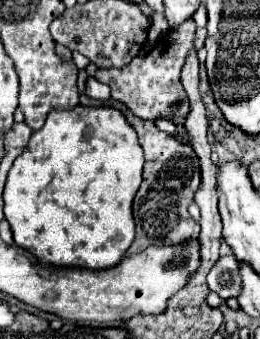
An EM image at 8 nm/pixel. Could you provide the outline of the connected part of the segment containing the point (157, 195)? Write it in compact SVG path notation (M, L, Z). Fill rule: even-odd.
M80 70L78 74L79 103L84 106L112 106L118 108L128 124L136 130L138 142L144 150L144 180L138 188L138 194L134 196L134 220L136 220L136 238L134 244L128 248L126 256L138 254L146 250L148 246L170 246L186 242L188 238L198 238L198 222L192 220L188 214L188 206L194 200L194 194L200 184L200 168L198 158L190 146L184 146L176 142L172 136L160 132L154 122L142 120L134 116L125 104L118 104L113 99L98 101L88 98L84 92L86 84L86 70Z

